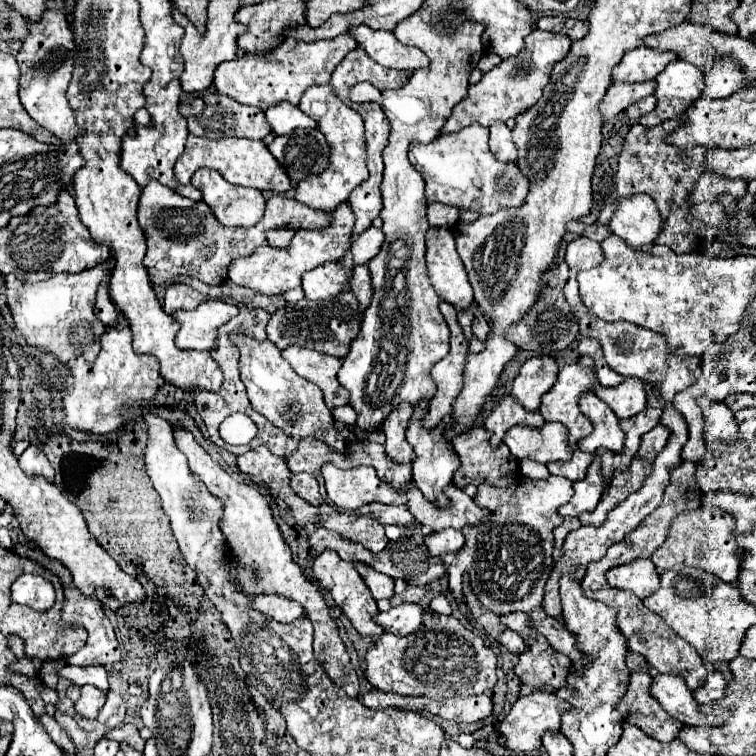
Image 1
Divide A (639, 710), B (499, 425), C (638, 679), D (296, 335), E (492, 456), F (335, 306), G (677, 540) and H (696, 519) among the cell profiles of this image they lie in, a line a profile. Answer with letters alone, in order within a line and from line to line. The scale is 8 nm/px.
A C
B
D F
E
G H

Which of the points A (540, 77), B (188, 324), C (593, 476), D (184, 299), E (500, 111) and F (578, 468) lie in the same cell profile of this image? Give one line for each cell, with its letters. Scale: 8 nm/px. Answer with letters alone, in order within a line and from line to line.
A E
B
C
D
F

